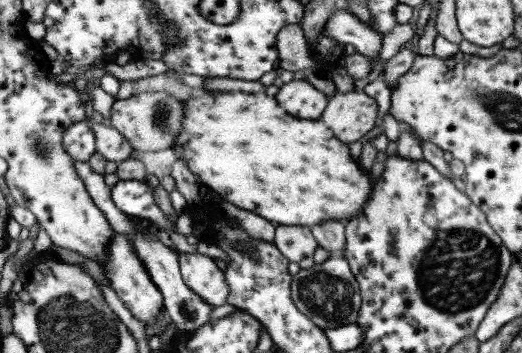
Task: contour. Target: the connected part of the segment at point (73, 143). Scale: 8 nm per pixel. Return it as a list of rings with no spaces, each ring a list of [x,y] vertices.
[[[84,120],[73,123],[62,134],[61,146],[71,160],[86,162],[95,152],[93,131]]]

